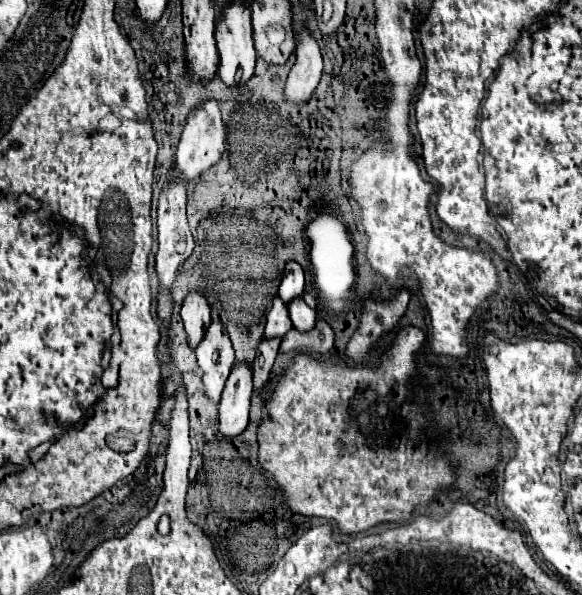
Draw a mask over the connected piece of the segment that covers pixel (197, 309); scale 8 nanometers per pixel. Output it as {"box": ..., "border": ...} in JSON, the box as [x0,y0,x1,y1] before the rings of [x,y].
{"box":[182,292,210,348],"border":[[[190,292],[184,302],[182,302],[182,320],[184,320],[184,328],[188,334],[188,344],[192,348],[198,346],[198,342],[202,340],[208,324],[210,324],[210,304],[208,298],[202,292]]]}

